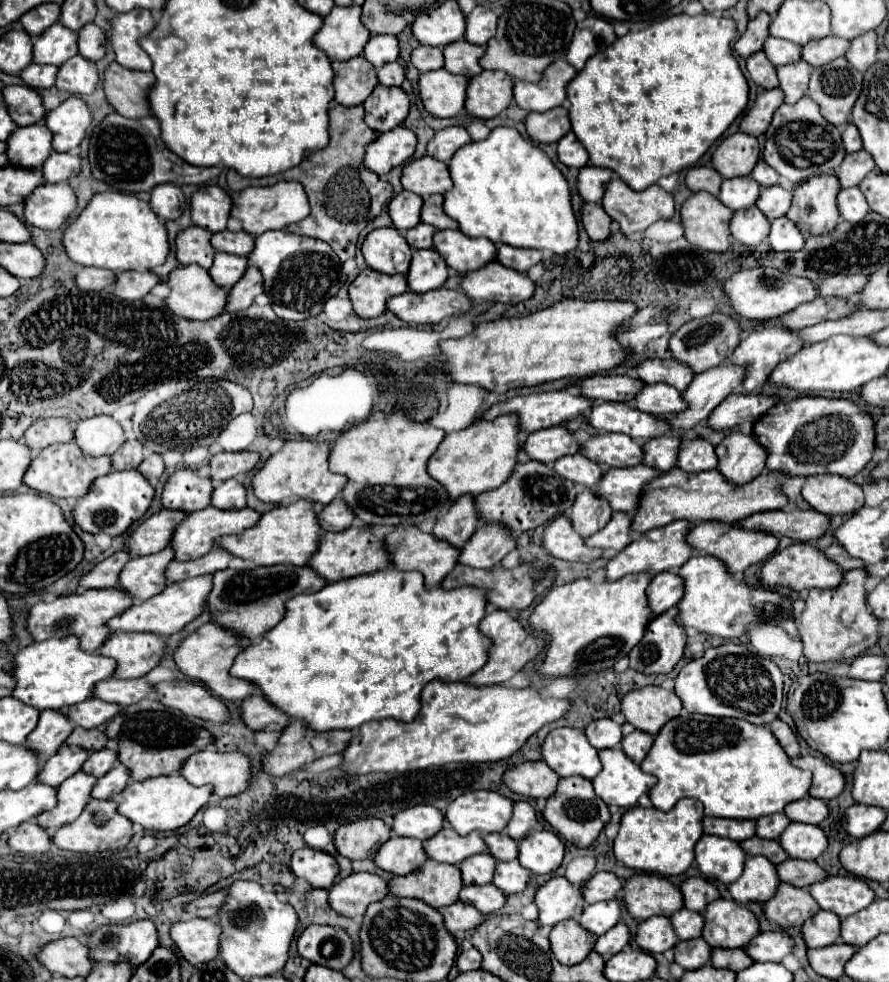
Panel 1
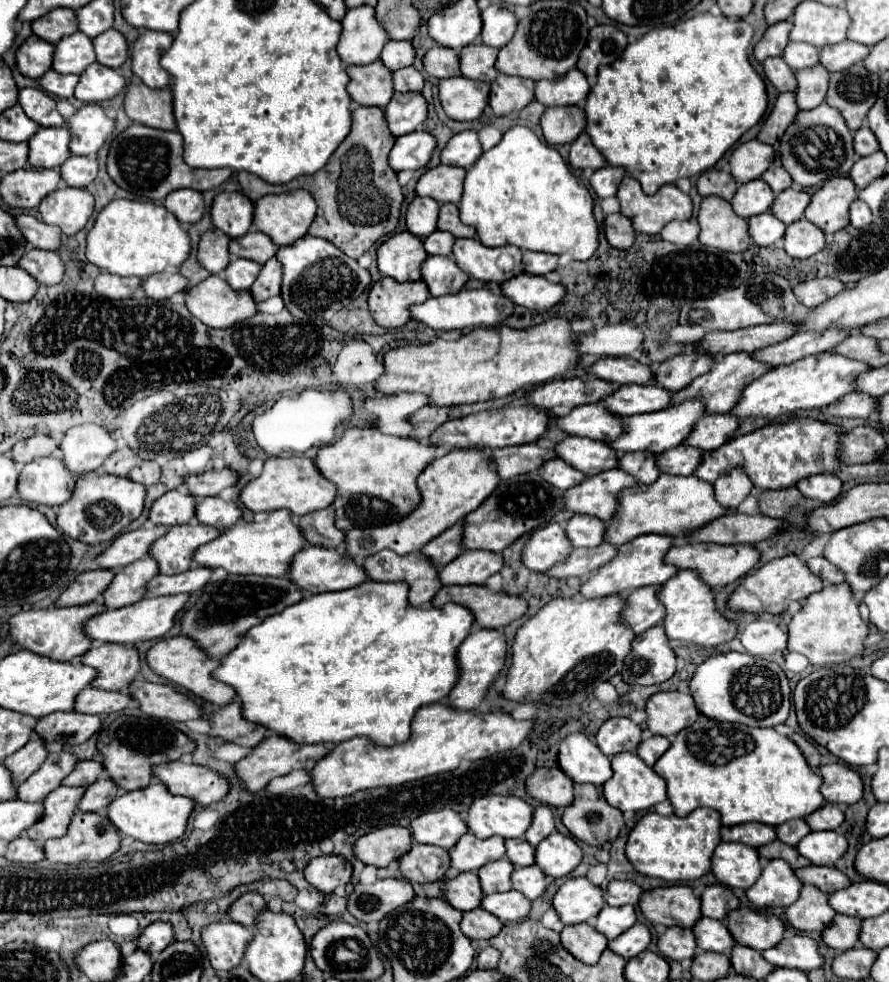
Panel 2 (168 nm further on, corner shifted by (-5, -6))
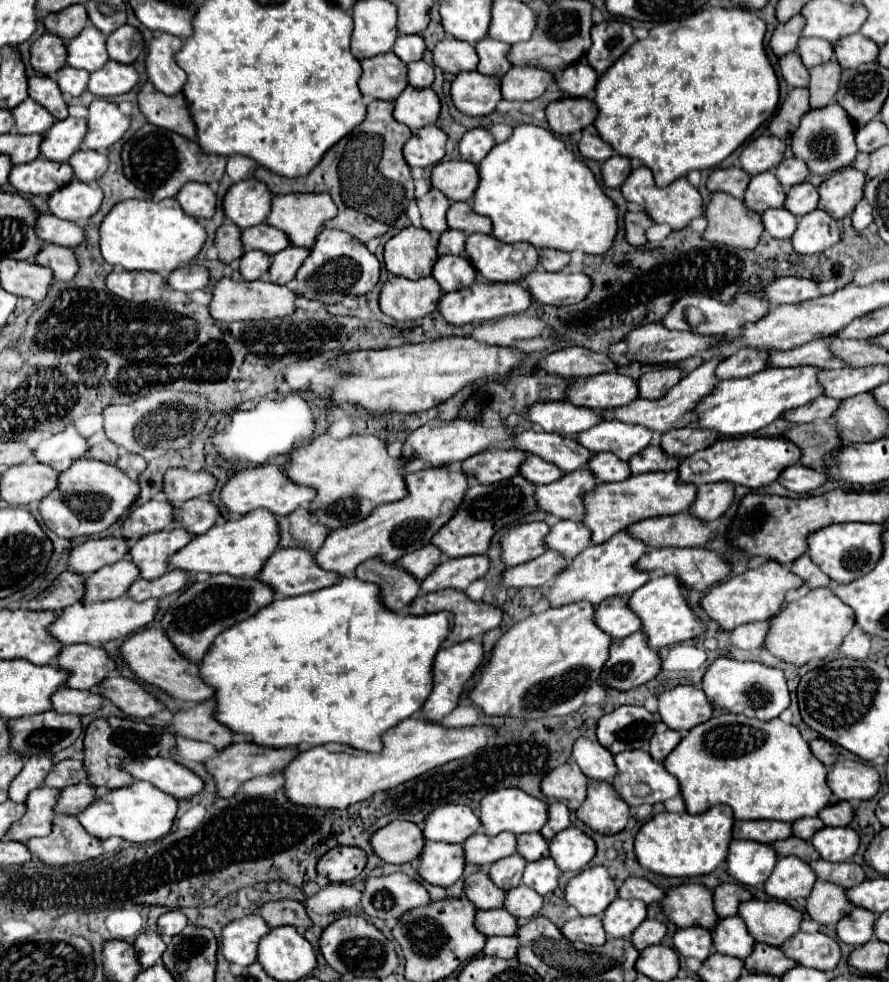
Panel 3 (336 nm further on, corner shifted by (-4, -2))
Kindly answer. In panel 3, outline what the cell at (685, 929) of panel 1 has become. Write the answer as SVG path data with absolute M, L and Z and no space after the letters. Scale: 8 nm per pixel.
M735 915L725 917L717 923L717 927L713 929L713 947L717 953L745 959L747 955L751 955L755 939L747 931L745 921L739 915Z

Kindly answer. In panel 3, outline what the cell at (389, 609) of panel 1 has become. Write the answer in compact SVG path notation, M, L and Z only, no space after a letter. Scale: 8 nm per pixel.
M343 577L333 587L325 587L325 589L297 595L297 597L275 599L269 607L263 607L261 611L257 611L249 619L243 619L241 623L235 623L233 627L225 629L221 635L217 635L217 639L211 643L209 651L201 659L199 675L207 685L211 685L215 689L215 697L213 697L217 703L215 713L213 713L215 719L219 723L227 725L233 733L247 735L249 741L255 745L283 749L283 747L303 745L303 743L309 743L309 747L325 745L325 743L341 743L341 745L349 745L359 751L377 753L377 751L381 751L381 733L395 727L399 721L415 715L423 707L425 699L429 697L431 681L433 681L431 665L433 665L435 653L439 651L441 643L449 635L451 619L453 619L453 615L449 615L447 611L443 611L443 613L439 611L439 613L423 615L423 617L403 615L403 613L393 615L391 611L385 611L381 607L381 603L377 603L377 587L373 587L373 583L361 583L359 579Z

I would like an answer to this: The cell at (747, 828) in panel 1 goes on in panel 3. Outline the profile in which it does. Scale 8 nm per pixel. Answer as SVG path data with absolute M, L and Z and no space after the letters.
M735 821L733 827L735 839L751 839L759 843L773 843L779 839L789 839L791 835L791 823L785 821Z

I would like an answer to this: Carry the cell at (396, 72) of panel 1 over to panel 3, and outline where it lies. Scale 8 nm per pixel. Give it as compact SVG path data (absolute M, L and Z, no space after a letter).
M415 61L409 63L409 83L411 87L423 89L423 87L431 87L431 83L435 81L435 67L425 63L425 61Z

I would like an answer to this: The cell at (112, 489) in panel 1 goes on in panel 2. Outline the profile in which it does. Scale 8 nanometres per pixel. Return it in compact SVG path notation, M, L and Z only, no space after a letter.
M80 475L78 487L66 505L60 505L58 527L82 543L94 545L100 541L116 539L132 521L136 521L144 509L146 487L130 481L128 477L114 475Z

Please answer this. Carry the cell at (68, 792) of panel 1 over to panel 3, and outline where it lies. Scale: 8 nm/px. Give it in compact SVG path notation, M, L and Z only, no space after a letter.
M37 787L27 795L25 815L11 825L7 839L27 843L31 837L43 837L51 831L53 803L57 803L57 793L51 787Z

